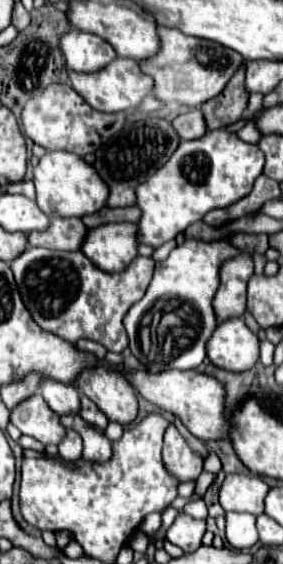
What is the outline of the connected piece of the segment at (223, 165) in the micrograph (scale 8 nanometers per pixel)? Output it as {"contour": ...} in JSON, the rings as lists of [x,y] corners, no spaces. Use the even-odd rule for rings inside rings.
{"contour":[[[208,130],[198,140],[182,142],[172,158],[136,188],[136,206],[142,210],[136,236],[138,244],[148,244],[156,250],[176,238],[188,224],[202,220],[206,212],[226,208],[248,196],[262,168],[264,154],[260,148],[242,142],[228,130]]]}

